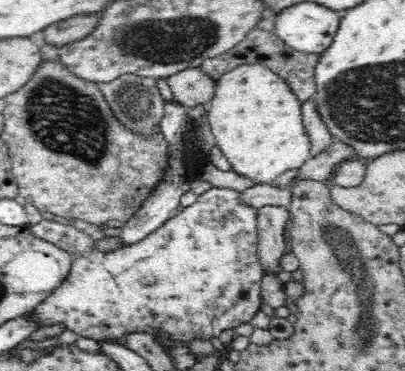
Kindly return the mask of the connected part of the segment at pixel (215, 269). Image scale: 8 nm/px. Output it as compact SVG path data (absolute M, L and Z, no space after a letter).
M213 187L206 193L197 196L197 201L191 206L184 207L181 212L176 212L171 216L158 230L151 232L146 238L132 246L125 246L118 248L115 251L102 253L94 249L94 240L86 235L83 231L76 229L73 224L66 221L48 221L42 219L39 224L35 226L27 225L29 231L38 238L51 242L61 248L75 254L74 266L63 280L63 283L54 289L54 292L41 302L33 310L33 318L39 320L41 324L52 326L52 324L64 324L68 330L73 330L75 334L84 336L84 338L92 338L97 341L116 341L124 334L130 332L168 332L172 340L182 340L188 343L192 338L201 338L208 340L216 338L223 330L235 329L244 322L250 322L254 315L261 308L260 284L262 282L262 266L257 257L257 212L258 208L245 204L241 199L241 192L227 188Z

